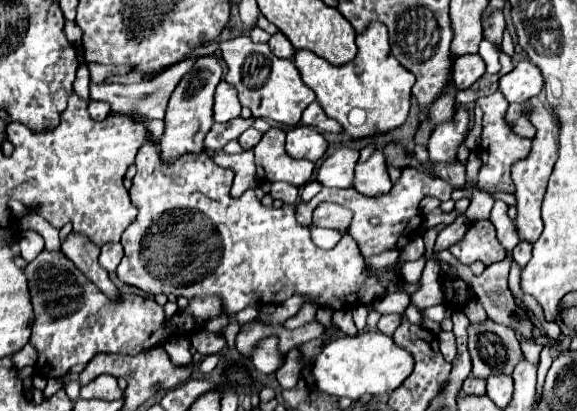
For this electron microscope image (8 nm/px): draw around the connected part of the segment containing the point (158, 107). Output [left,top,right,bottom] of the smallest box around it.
[90,57,196,119]

